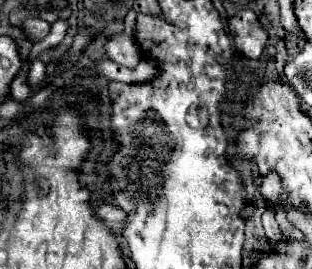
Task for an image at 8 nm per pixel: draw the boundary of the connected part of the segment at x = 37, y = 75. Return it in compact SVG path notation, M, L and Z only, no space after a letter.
M35 59L33 65L31 65L31 71L29 71L29 85L33 89L39 89L43 79L45 79L45 65L39 59Z

